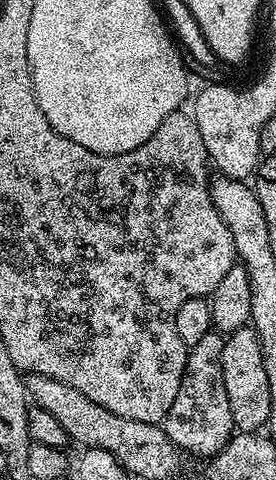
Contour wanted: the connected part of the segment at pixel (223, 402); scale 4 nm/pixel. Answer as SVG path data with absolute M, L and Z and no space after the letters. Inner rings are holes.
M212 331L201 339L201 343L190 346L187 351L187 362L177 391L173 407L169 407L163 430L173 439L173 443L184 454L192 453L195 457L210 459L220 453L233 436L235 424L229 411L229 395L225 395L225 379L221 371L221 355L224 338Z

